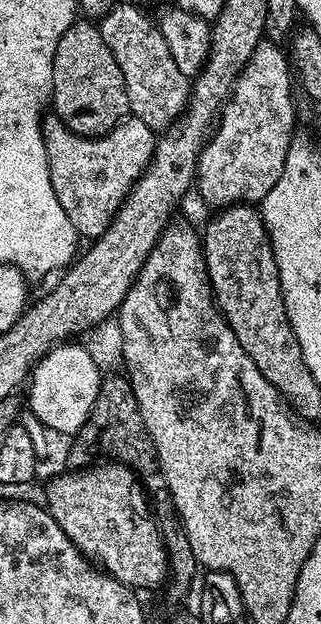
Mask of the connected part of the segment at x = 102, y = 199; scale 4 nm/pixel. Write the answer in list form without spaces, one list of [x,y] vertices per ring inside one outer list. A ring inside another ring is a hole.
[[[128,116],[104,137],[82,137],[64,127],[62,121],[50,120],[43,121],[43,138],[53,191],[57,191],[57,201],[65,207],[76,234],[80,238],[97,238],[111,226],[115,212],[154,157],[156,130],[141,123],[141,119]]]

